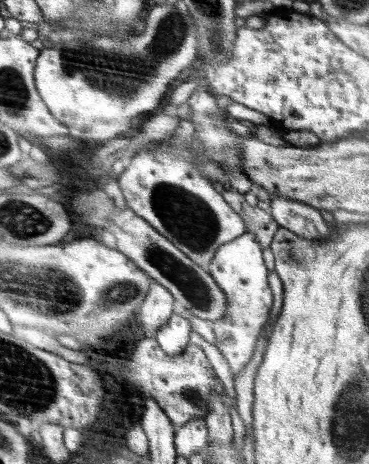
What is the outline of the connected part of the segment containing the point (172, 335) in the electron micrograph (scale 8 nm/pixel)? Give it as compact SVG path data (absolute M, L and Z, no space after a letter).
M176 311L173 316L170 316L169 322L153 337L161 345L164 353L177 355L189 345L188 340L191 331L192 328L190 328L188 319L182 318L179 312Z

